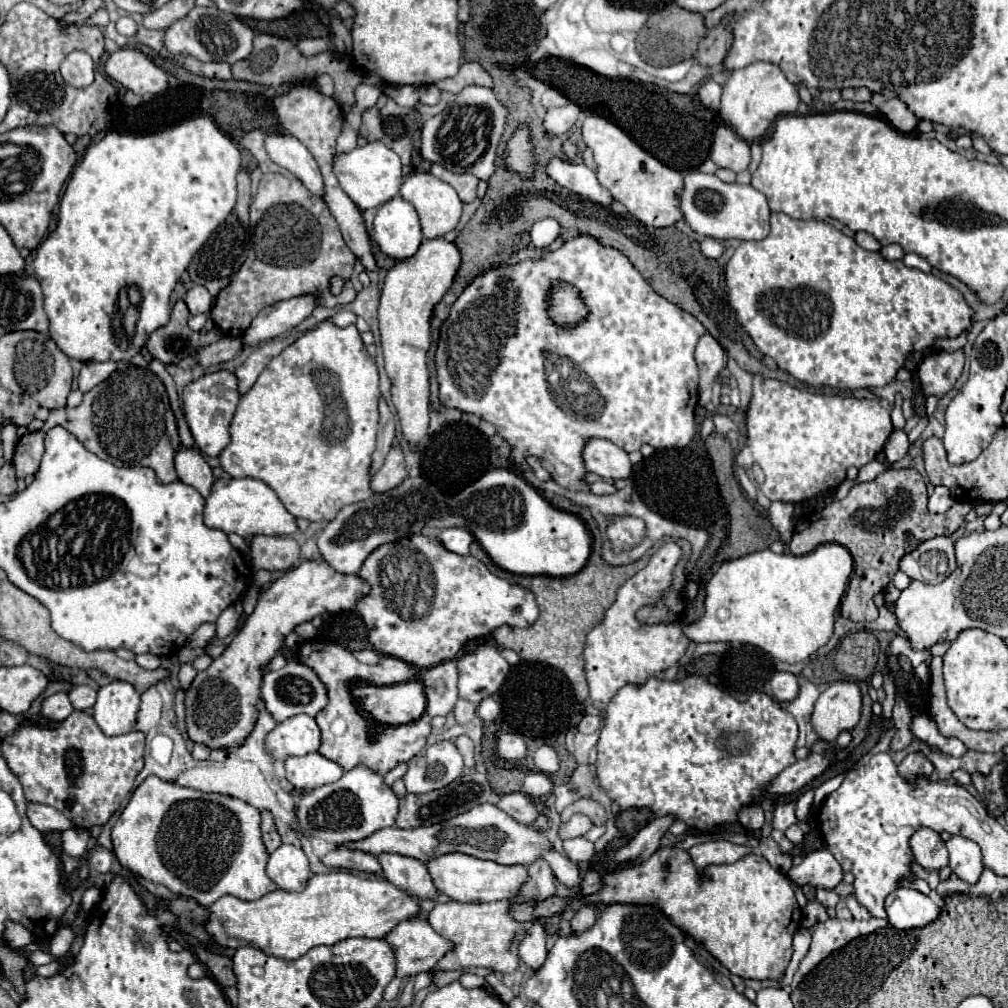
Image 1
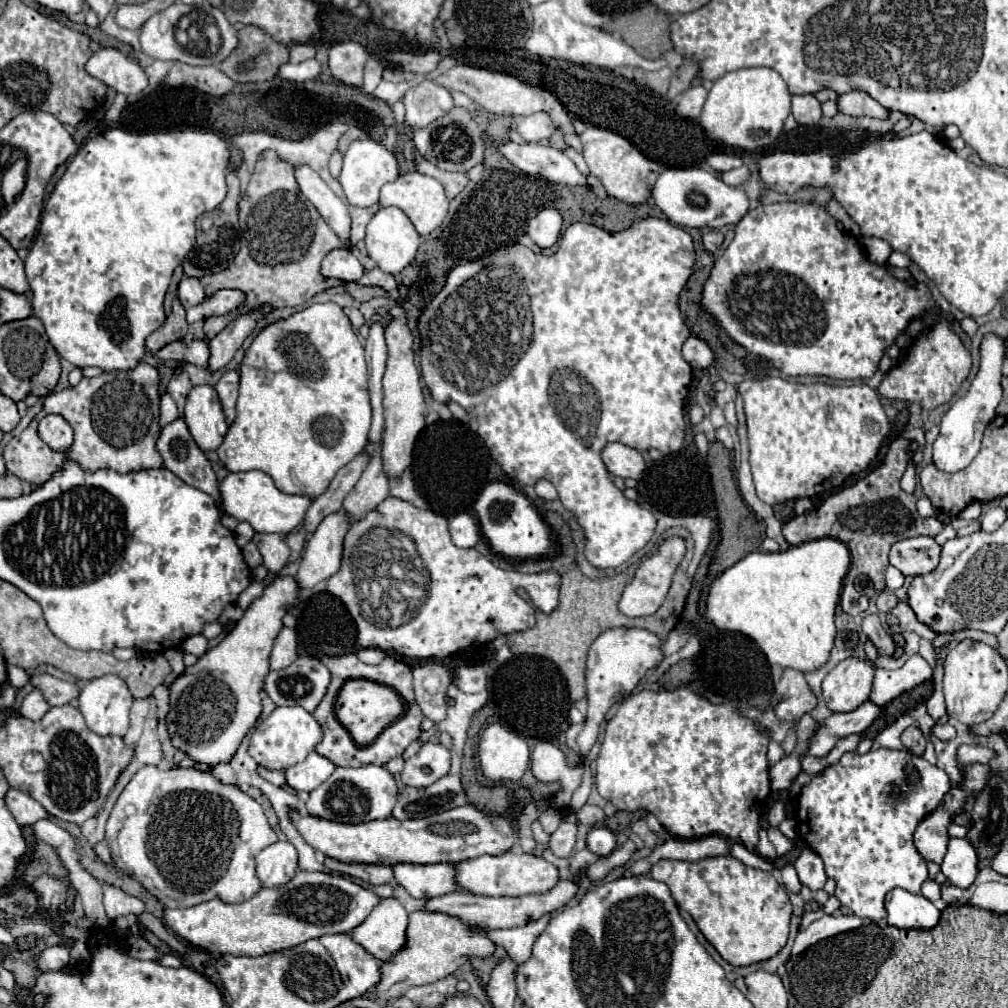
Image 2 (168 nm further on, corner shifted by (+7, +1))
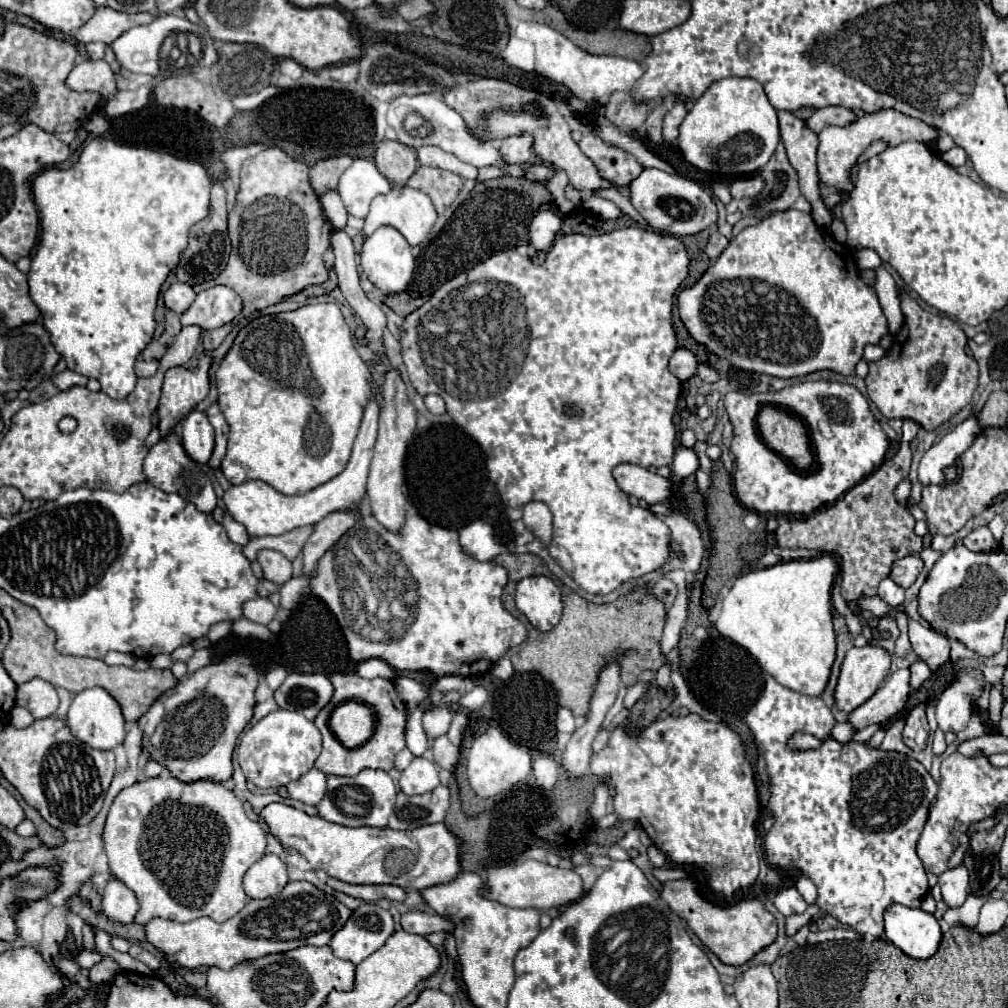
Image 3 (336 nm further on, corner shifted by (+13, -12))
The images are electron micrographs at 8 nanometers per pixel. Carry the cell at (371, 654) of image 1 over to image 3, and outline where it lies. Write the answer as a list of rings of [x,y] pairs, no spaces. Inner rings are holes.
[[[367,659],[363,663],[359,663],[357,673],[365,679],[375,679],[375,677],[383,677],[383,679],[395,679],[395,671],[381,659]]]

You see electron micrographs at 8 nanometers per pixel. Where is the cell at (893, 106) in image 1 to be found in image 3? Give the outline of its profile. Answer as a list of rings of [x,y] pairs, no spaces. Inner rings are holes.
[[[823,107],[815,109],[813,115],[805,121],[813,133],[819,133],[827,125],[847,125],[855,121],[855,113],[845,107]]]

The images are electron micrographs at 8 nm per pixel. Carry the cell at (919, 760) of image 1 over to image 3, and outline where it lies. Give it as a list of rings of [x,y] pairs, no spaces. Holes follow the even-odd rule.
[[[919,703],[917,707],[913,707],[907,717],[905,729],[903,729],[903,741],[913,751],[925,749],[925,743],[929,737],[929,725],[927,725],[927,717],[925,717],[927,705],[929,703]]]

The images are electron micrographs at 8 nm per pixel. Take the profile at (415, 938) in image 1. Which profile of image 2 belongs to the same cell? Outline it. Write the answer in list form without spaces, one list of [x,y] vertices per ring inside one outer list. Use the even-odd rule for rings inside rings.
[[[383,898],[351,936],[379,962],[391,962],[407,944],[407,922],[407,910],[395,898]]]

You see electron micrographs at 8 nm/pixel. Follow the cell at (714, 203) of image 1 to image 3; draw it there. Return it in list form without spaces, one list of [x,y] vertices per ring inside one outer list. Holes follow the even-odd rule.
[[[645,167],[641,175],[629,183],[629,193],[633,207],[649,221],[653,229],[661,233],[671,233],[677,237],[695,235],[717,221],[715,201],[695,181],[679,175],[669,175],[661,169]]]

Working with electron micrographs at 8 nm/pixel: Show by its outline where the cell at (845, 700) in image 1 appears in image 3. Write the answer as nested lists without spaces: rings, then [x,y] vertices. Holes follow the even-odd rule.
[[[879,645],[853,647],[847,651],[835,689],[837,707],[851,713],[869,699],[889,675],[891,655]]]

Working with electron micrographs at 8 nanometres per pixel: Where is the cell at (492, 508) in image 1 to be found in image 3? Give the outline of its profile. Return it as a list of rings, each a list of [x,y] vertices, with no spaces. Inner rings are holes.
[[[301,575],[301,577],[293,577],[289,579],[285,585],[281,585],[279,593],[281,593],[281,607],[283,609],[293,609],[297,607],[299,599],[303,597],[303,593],[309,591],[309,575]]]

